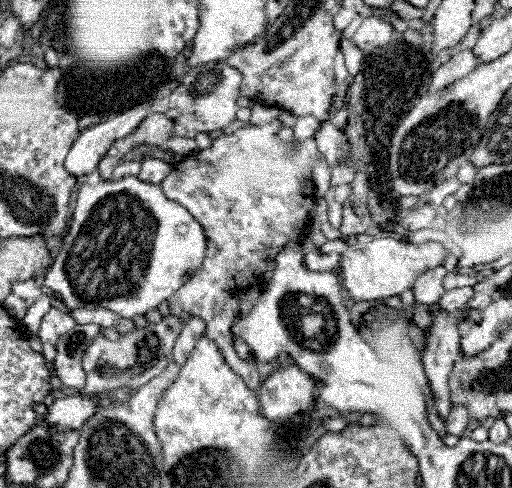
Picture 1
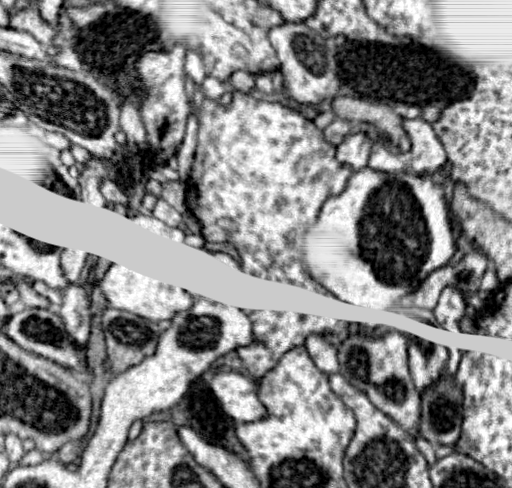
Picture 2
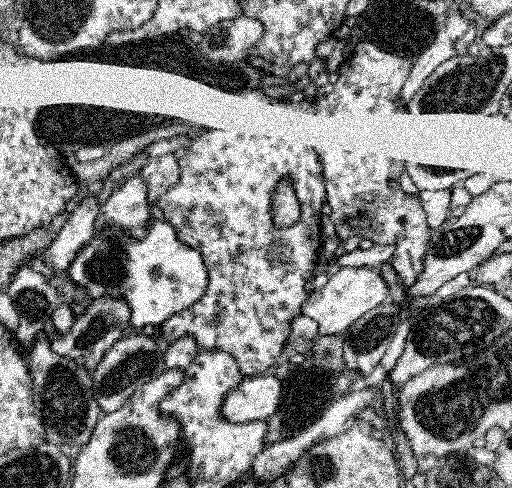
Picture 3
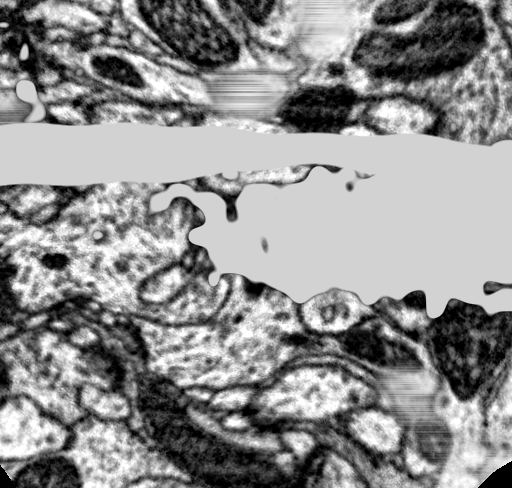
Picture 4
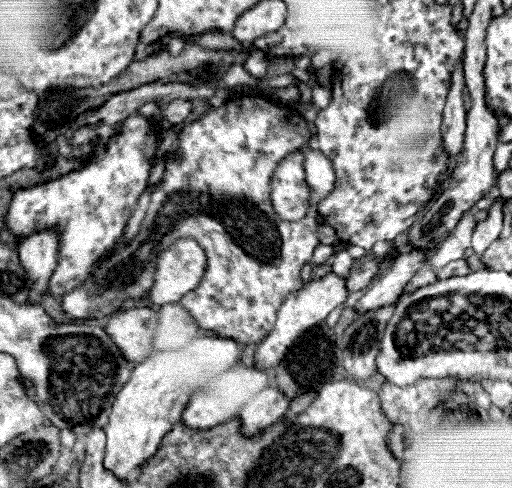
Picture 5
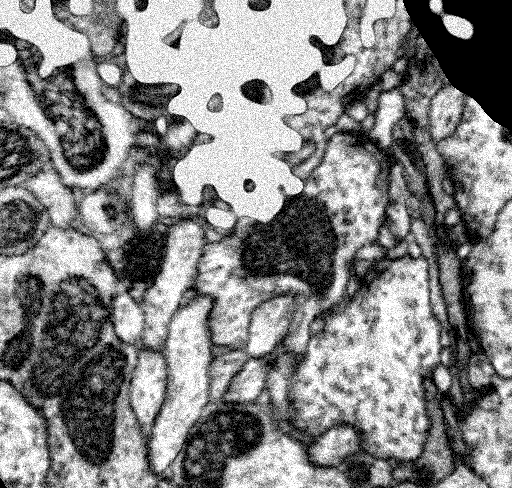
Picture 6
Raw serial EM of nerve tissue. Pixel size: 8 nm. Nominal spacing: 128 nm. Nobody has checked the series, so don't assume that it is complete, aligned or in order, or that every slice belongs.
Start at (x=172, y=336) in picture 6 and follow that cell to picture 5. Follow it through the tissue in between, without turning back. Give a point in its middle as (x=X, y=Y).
(x=154, y=401)

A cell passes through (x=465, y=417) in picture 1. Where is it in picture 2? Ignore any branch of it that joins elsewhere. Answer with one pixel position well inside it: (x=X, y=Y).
(x=68, y=453)

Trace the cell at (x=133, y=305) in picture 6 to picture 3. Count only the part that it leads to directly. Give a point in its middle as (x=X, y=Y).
(x=221, y=454)

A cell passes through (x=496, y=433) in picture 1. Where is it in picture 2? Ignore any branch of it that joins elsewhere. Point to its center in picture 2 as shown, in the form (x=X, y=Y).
(x=12, y=443)

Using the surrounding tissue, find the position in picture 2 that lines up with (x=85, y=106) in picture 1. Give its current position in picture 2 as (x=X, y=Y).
(x=433, y=92)

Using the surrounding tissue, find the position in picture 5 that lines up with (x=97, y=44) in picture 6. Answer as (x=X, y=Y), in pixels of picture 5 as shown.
(x=490, y=267)

